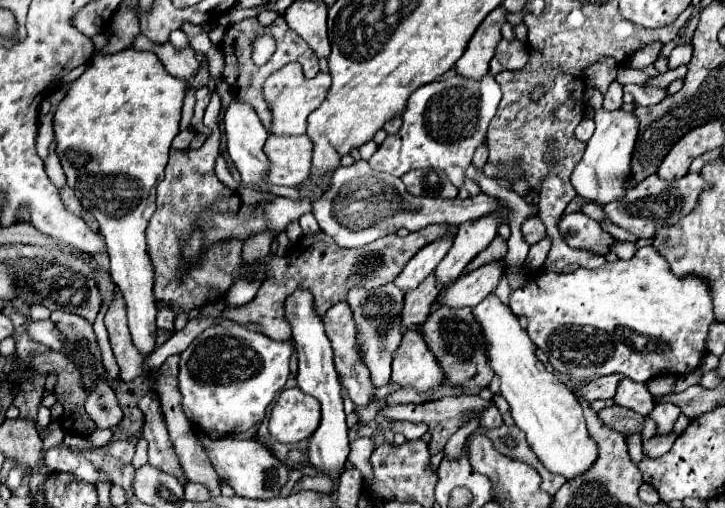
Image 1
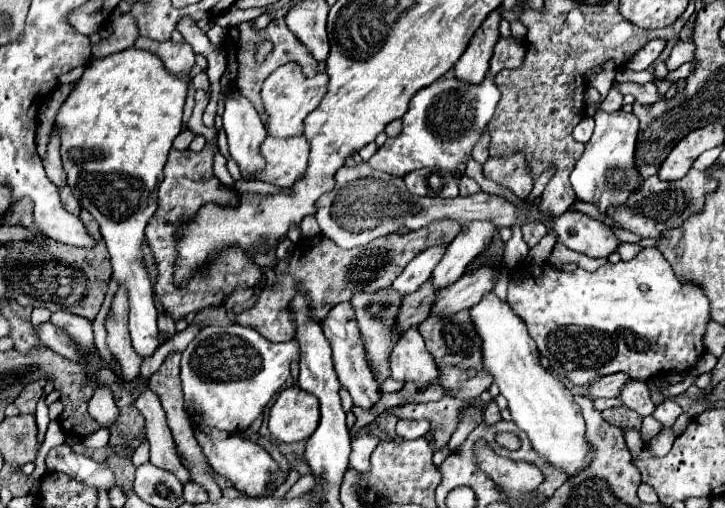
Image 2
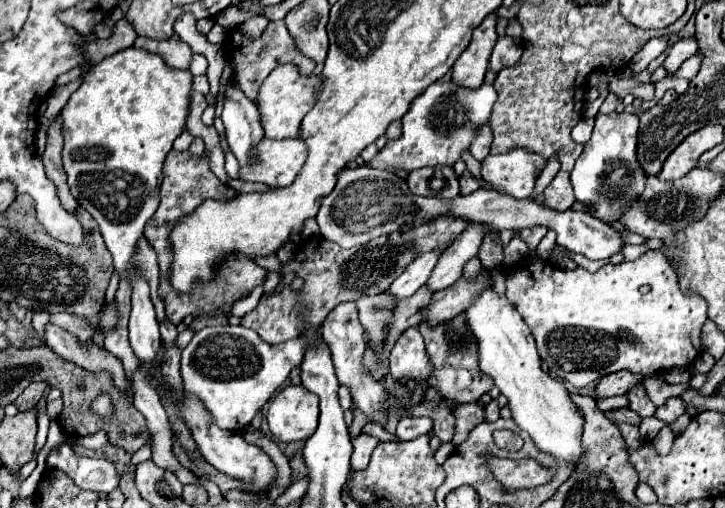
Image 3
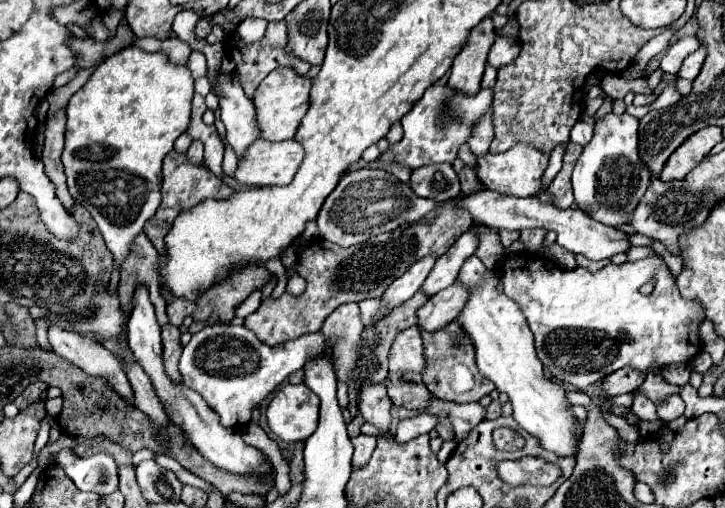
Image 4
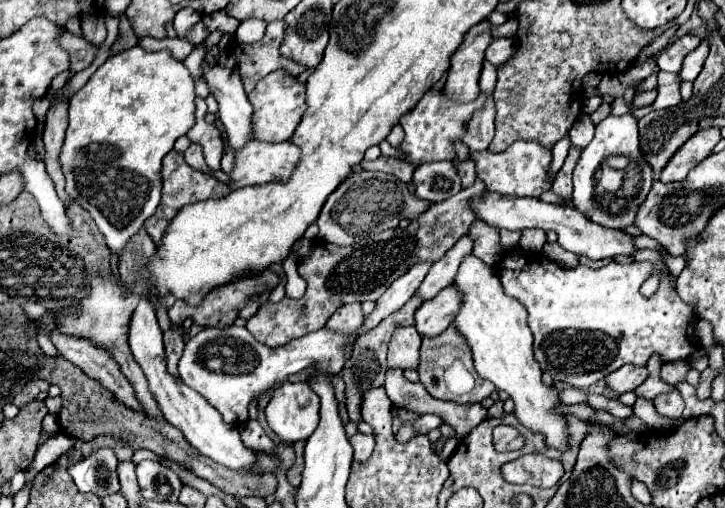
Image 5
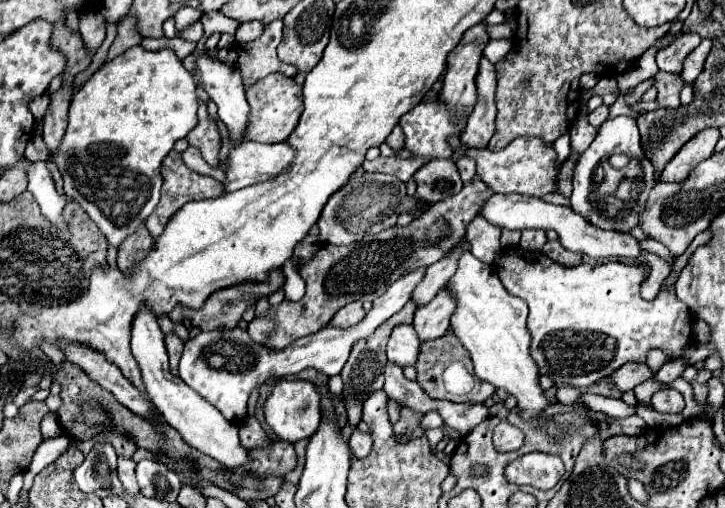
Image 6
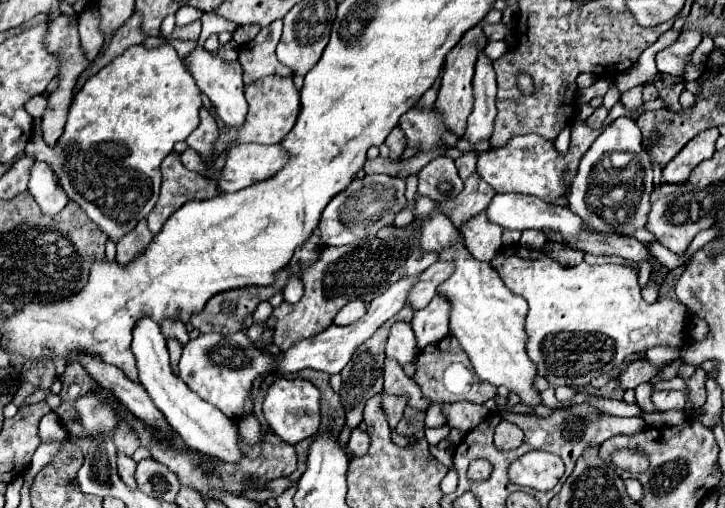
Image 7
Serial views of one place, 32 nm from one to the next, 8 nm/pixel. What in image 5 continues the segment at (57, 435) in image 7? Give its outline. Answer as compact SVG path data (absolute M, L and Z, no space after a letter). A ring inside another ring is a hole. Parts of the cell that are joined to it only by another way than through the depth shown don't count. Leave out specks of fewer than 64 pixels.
M46 414L44 420L42 420L42 430L48 434L48 436L54 436L60 432L60 426L58 426L58 420L54 414Z

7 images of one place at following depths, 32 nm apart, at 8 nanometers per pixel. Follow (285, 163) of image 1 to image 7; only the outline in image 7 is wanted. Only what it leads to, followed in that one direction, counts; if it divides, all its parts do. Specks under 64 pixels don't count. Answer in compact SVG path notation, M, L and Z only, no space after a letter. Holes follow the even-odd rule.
M240 144L228 152L222 176L218 178L218 188L220 192L242 190L274 176L284 162L286 152L278 144Z

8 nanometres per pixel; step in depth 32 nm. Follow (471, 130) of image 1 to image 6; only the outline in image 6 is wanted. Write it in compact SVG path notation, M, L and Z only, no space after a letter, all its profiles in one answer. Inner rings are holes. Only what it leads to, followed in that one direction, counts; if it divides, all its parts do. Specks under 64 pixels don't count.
M420 102L400 118L400 126L406 134L406 148L426 158L450 158L448 136L460 134L450 110L440 102Z

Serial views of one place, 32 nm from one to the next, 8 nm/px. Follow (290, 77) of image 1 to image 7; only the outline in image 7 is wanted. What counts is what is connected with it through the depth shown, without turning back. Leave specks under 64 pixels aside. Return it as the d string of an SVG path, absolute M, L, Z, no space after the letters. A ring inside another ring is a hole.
M266 76L256 80L254 84L248 84L244 88L246 100L248 100L248 114L246 122L238 128L222 128L220 136L214 144L214 156L220 156L232 146L254 142L254 144L278 144L296 124L296 116L300 110L300 92L296 90L292 78L284 76Z

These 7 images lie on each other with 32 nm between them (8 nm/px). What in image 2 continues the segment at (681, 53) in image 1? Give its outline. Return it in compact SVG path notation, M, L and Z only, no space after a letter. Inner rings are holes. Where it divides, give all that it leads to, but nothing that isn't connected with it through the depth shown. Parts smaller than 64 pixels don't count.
M692 40L678 42L678 44L672 48L672 52L670 52L668 60L666 60L668 70L672 72L672 70L676 70L678 66L682 66L684 62L692 60L692 58L694 58L694 50L696 50L696 46L694 46L694 42L692 42Z

